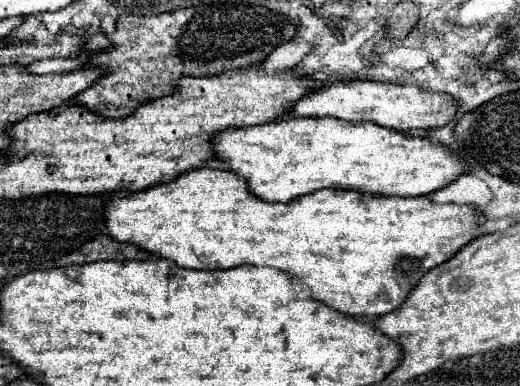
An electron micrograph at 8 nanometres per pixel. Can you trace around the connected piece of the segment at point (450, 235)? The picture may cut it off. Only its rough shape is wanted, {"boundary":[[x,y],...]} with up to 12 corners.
{"boundary":[[228,170],[104,202],[178,268],[290,274],[348,316],[396,310],[478,236],[472,206]]}

